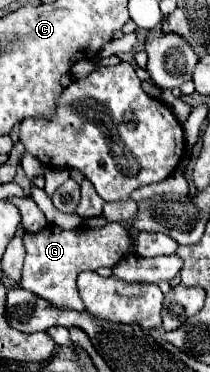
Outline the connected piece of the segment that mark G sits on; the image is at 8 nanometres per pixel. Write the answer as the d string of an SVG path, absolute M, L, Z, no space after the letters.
M47 224L41 232L25 232L25 264L21 272L21 286L55 306L71 308L81 312L83 300L77 292L77 276L83 270L97 270L101 266L115 266L129 250L129 234L123 226L103 226L103 228L75 228L63 230L55 224Z

